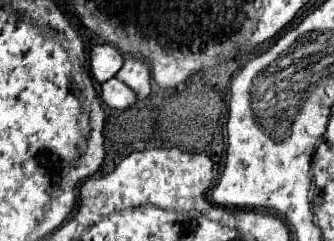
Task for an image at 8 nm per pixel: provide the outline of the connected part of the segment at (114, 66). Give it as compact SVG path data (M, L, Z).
M103 43L91 49L91 73L99 83L115 77L121 65L123 65L123 55L113 45Z

